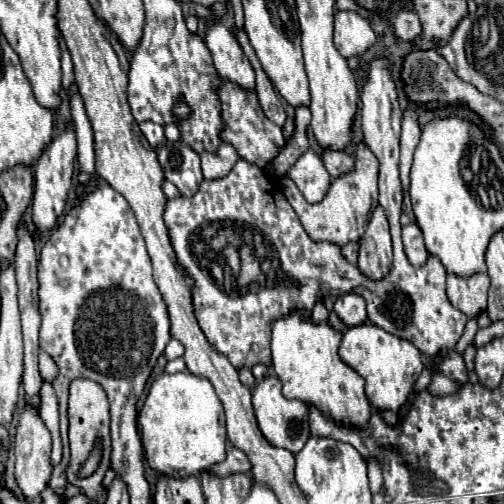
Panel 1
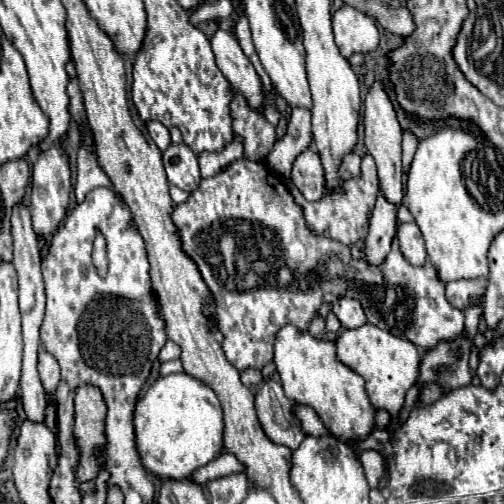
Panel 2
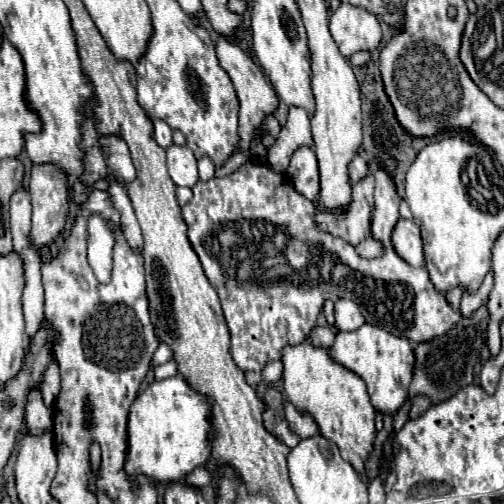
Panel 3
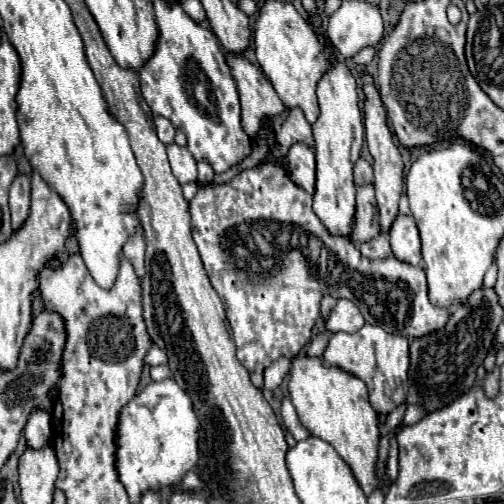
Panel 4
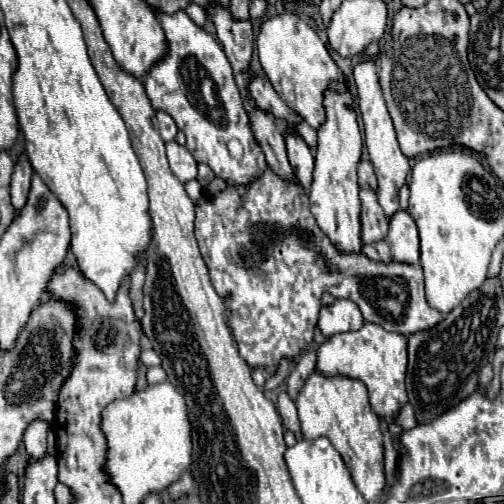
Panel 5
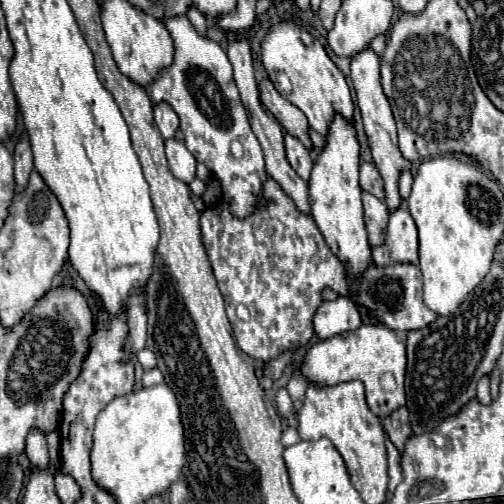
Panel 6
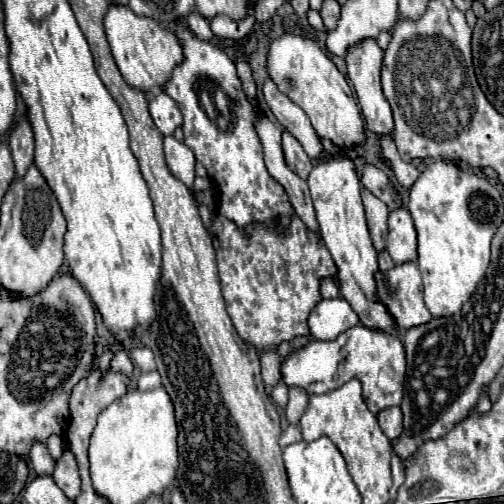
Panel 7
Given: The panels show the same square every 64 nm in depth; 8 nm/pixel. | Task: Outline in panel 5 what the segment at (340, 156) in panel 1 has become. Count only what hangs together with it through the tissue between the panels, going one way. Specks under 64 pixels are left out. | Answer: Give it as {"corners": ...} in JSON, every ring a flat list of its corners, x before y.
{"corners":[[362,160,358,164,358,184,360,184,360,188,376,190,376,176,374,176,374,168,370,162]]}

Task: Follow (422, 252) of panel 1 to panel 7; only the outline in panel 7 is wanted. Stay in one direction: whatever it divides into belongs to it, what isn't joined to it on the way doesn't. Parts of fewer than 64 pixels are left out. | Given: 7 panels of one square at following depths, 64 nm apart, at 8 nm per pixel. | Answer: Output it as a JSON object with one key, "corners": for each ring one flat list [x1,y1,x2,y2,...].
{"corners":[[396,208,390,212,386,250,396,264,414,262,418,258,416,228,414,228,412,216,406,208]]}

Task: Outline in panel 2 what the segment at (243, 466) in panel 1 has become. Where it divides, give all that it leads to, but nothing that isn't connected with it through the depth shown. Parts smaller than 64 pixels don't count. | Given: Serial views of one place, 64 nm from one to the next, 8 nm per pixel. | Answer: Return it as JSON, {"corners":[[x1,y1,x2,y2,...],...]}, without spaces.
{"corners":[[222,452,216,460,212,460,210,464,198,468,194,474,192,474,192,480,196,480,198,484,204,484,208,480,214,480,214,478,220,478,220,476,228,476,232,472,244,472,244,464,230,452]]}

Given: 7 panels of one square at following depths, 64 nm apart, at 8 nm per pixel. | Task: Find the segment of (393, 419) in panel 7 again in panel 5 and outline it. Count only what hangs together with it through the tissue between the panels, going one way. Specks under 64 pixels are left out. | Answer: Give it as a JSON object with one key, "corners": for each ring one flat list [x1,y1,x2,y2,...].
{"corners":[[406,404,404,408,400,408,398,424,400,424,404,430,408,430,408,428,414,428,414,426,416,426,416,414,414,414,412,404]]}

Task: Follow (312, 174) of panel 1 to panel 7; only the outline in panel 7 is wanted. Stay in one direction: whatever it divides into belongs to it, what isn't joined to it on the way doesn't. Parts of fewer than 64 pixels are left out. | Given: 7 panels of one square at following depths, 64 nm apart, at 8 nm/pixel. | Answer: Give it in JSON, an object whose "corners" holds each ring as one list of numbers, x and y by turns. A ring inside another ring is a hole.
{"corners":[[284,132,282,134,282,148,284,148,284,158,286,158,286,164,300,176,300,178,308,178,310,170,312,170,312,160,308,158,308,154,304,152,304,148,300,146,300,142,290,134,290,132],[298,162,304,164,302,170,298,170]]}

